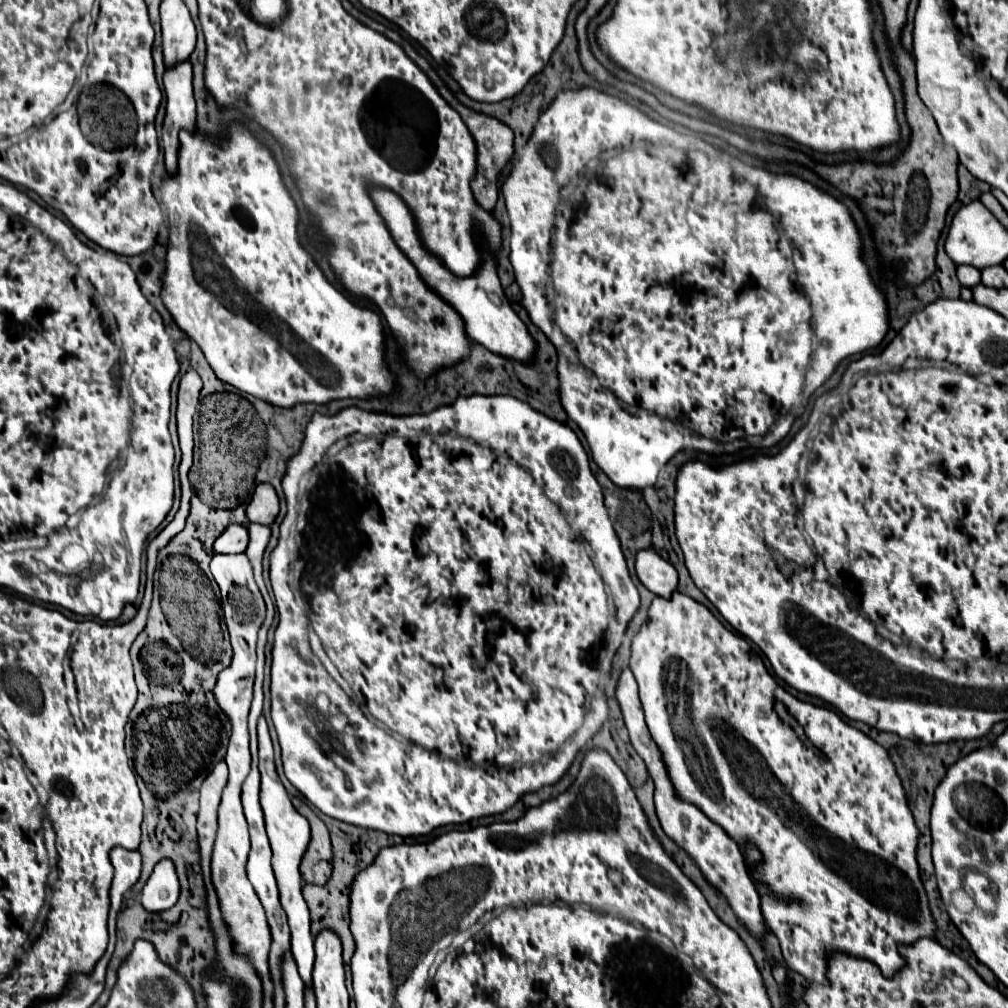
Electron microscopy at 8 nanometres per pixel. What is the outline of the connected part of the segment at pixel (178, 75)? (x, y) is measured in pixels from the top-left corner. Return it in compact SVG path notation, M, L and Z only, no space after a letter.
M181 61L169 67L163 75L167 95L167 115L163 123L163 149L165 165L173 175L177 171L179 131L195 129L195 99L193 99L193 71L189 61Z

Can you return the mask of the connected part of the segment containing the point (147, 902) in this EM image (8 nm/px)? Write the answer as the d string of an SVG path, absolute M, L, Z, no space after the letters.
M163 859L163 863L155 865L149 881L141 891L141 905L149 913L159 913L171 909L177 903L177 897L179 897L179 881L175 867L169 859Z

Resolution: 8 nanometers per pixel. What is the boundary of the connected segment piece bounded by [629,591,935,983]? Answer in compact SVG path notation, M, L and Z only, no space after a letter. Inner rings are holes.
M675 591L671 599L655 597L649 607L649 619L645 625L641 625L639 633L635 635L631 643L631 661L629 669L633 671L637 683L639 683L639 699L645 711L645 723L661 747L665 755L665 763L669 767L669 777L673 779L673 785L677 785L677 795L681 799L689 799L693 805L697 805L711 821L721 825L731 839L735 839L739 845L745 841L751 841L759 847L763 853L763 863L757 867L757 881L761 887L765 887L765 895L761 897L761 909L767 927L777 935L781 943L781 951L785 957L785 963L789 969L801 973L811 983L825 983L825 957L829 951L845 951L849 955L869 959L879 965L881 973L885 977L891 977L897 973L899 967L903 967L903 959L897 951L899 943L913 943L919 937L933 937L935 923L927 905L927 895L923 889L923 883L919 879L919 867L917 867L917 827L913 823L913 815L909 811L905 791L901 787L901 779L897 771L893 771L893 763L889 759L889 753L877 745L873 739L869 739L859 729L847 725L835 711L825 707L815 707L811 703L799 701L787 691L783 691L775 679L767 673L765 665L759 659L753 659L749 655L749 643L729 631L709 609L691 597ZM773 699L785 699L785 707L791 717L795 717L801 727L805 729L805 735L809 743L801 743L797 735L777 717L777 713L771 707Z

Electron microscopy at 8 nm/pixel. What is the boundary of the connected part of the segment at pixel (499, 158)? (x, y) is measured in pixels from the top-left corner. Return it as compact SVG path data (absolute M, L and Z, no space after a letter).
M449 95L449 105L455 111L463 113L461 119L467 125L469 133L473 135L473 139L475 139L475 145L477 145L477 175L471 181L471 191L473 191L473 197L475 197L477 205L481 205L485 211L491 211L495 207L495 203L497 203L497 175L499 175L501 167L513 155L513 131L507 125L503 125L501 121L493 119L493 117L477 115L473 111L469 111L469 115L465 115L467 111L461 107L461 103L453 95Z

